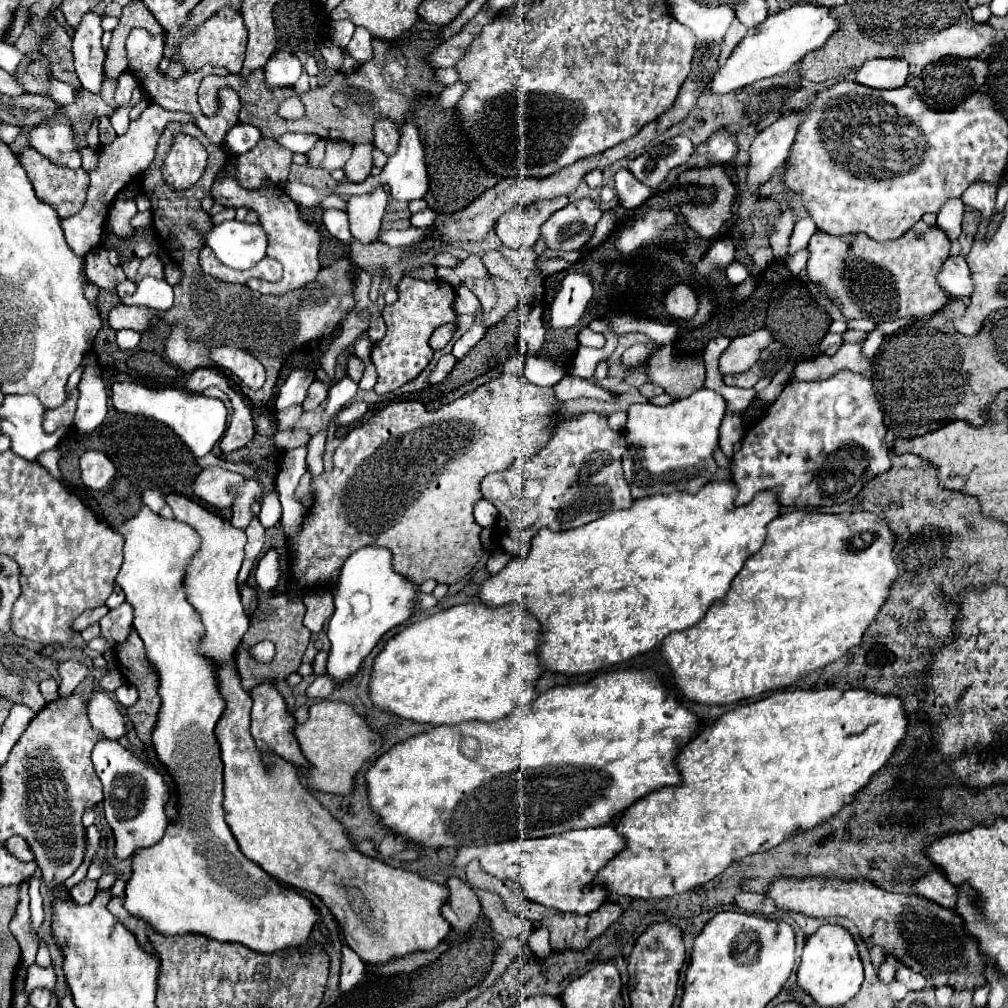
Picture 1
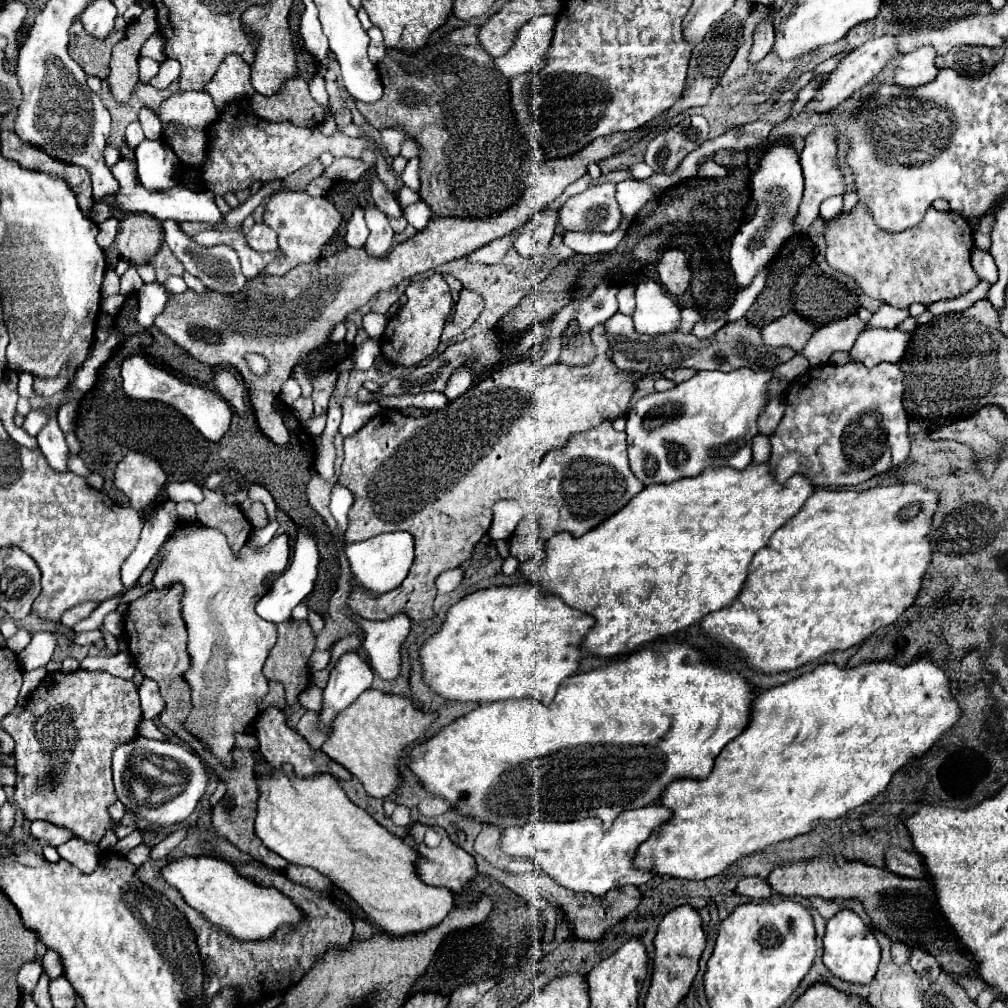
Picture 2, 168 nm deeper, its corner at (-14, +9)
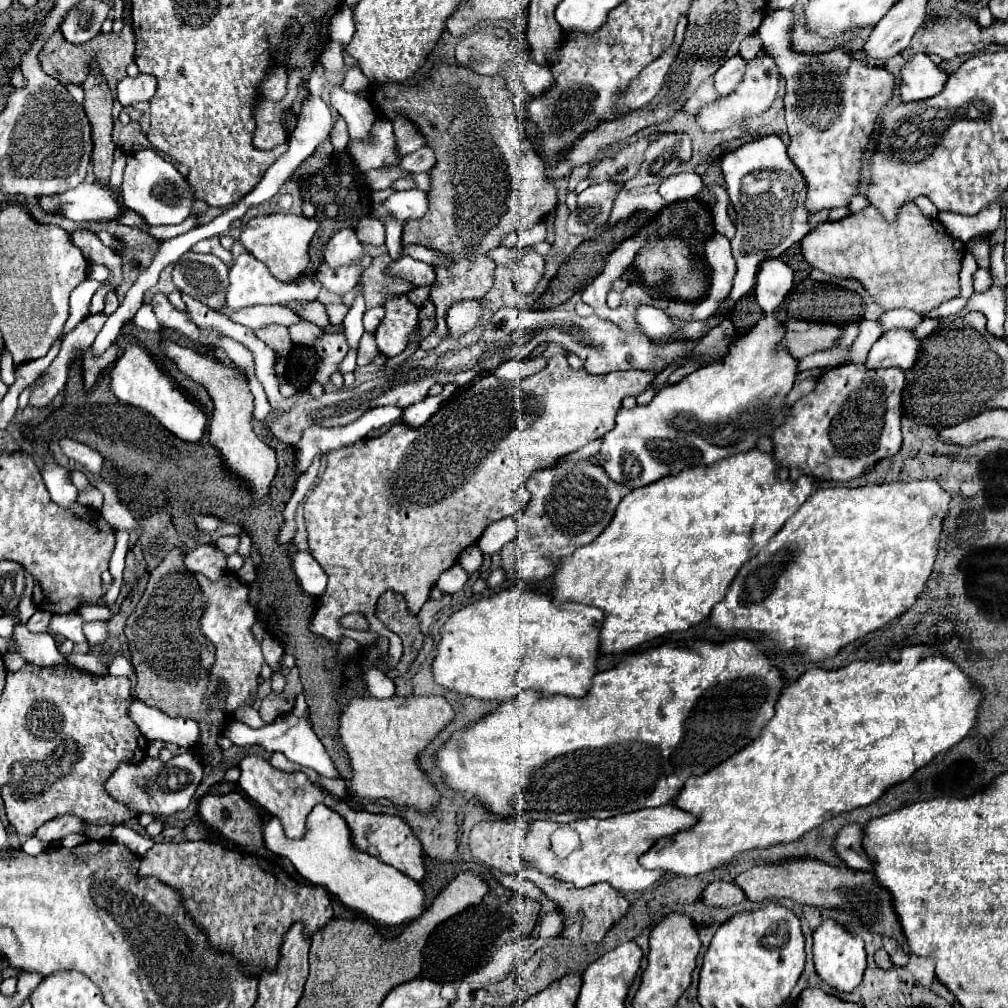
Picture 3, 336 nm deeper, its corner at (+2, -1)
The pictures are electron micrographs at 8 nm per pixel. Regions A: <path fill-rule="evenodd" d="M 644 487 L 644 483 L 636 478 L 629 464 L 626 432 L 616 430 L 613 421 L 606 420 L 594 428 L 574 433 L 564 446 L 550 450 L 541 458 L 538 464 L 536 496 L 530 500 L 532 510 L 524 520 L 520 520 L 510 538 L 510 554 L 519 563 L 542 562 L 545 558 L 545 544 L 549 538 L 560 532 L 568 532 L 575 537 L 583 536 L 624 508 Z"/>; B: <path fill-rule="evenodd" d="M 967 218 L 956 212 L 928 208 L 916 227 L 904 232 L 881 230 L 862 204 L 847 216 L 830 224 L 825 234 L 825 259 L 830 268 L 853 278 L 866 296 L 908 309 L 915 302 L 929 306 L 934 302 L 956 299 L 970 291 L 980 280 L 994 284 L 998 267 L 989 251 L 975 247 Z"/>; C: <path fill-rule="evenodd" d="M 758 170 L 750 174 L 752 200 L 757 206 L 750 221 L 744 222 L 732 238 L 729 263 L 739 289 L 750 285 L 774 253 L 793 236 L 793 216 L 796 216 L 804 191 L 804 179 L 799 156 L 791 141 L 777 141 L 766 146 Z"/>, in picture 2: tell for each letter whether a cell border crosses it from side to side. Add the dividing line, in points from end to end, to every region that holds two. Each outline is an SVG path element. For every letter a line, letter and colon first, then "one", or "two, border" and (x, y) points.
A: one
B: two, border (974, 246), (970, 251), (970, 263), (973, 271), (980, 279)
C: one

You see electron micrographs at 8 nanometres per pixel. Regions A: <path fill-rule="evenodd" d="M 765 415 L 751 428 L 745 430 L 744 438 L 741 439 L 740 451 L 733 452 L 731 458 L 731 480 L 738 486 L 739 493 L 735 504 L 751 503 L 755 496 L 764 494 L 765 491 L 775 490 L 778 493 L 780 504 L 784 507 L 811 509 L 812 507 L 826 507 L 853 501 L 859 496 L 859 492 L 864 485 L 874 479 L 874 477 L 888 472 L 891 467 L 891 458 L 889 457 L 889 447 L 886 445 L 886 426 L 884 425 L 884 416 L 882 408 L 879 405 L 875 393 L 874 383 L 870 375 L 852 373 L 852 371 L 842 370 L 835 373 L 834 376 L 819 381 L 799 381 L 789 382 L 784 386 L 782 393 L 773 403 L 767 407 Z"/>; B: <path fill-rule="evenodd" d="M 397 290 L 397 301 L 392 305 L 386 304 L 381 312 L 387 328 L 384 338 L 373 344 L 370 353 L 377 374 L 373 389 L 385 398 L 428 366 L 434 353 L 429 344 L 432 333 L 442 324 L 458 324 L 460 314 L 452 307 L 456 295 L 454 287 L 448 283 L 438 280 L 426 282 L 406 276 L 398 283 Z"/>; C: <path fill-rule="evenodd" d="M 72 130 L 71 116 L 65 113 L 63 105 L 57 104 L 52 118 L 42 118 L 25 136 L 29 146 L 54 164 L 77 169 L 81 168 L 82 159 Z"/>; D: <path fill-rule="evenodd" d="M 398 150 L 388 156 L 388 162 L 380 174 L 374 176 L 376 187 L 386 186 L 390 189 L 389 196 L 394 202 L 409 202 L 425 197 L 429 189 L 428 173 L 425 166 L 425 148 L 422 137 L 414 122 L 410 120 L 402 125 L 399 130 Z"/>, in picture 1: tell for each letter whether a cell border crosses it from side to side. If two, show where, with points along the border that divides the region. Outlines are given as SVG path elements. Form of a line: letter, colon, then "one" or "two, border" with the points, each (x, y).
A: one
B: one
C: one
D: one

